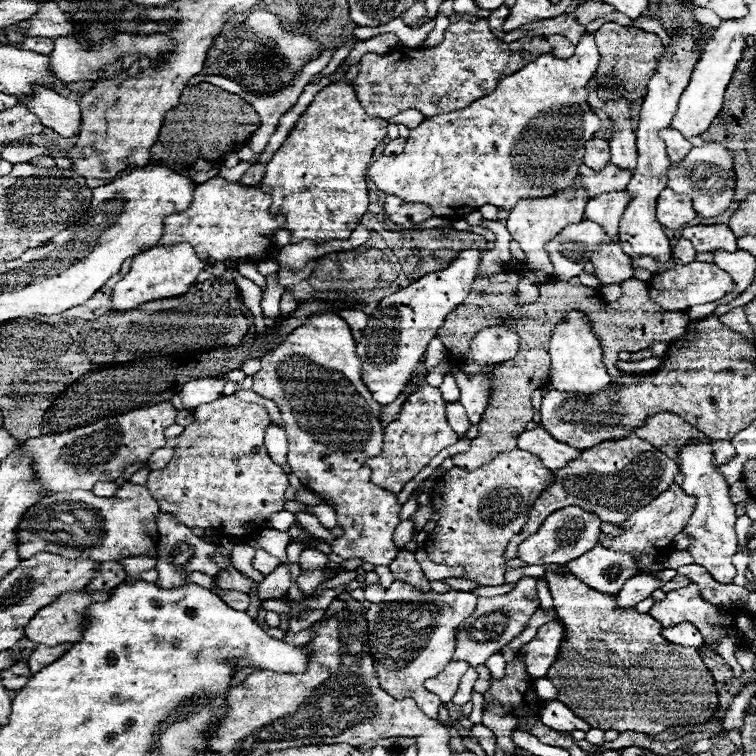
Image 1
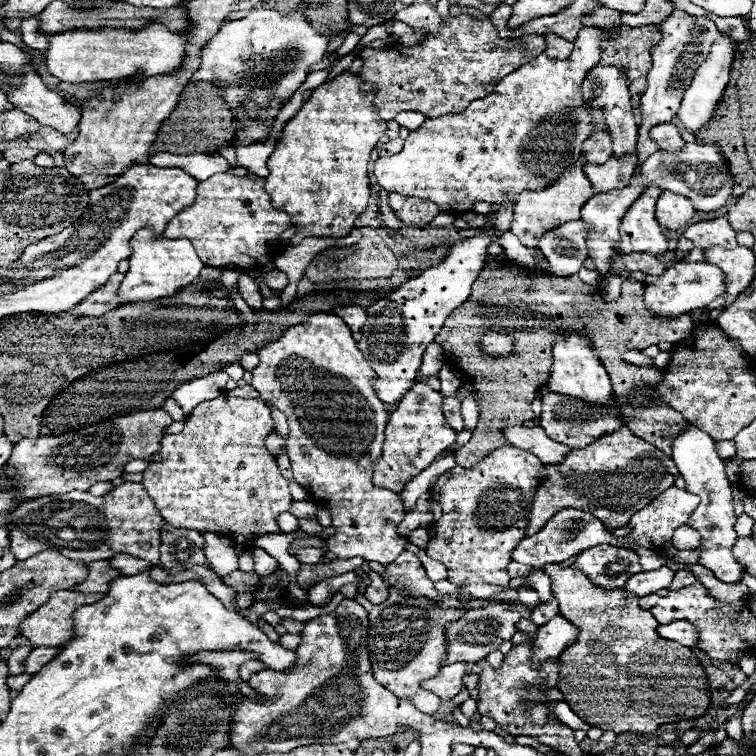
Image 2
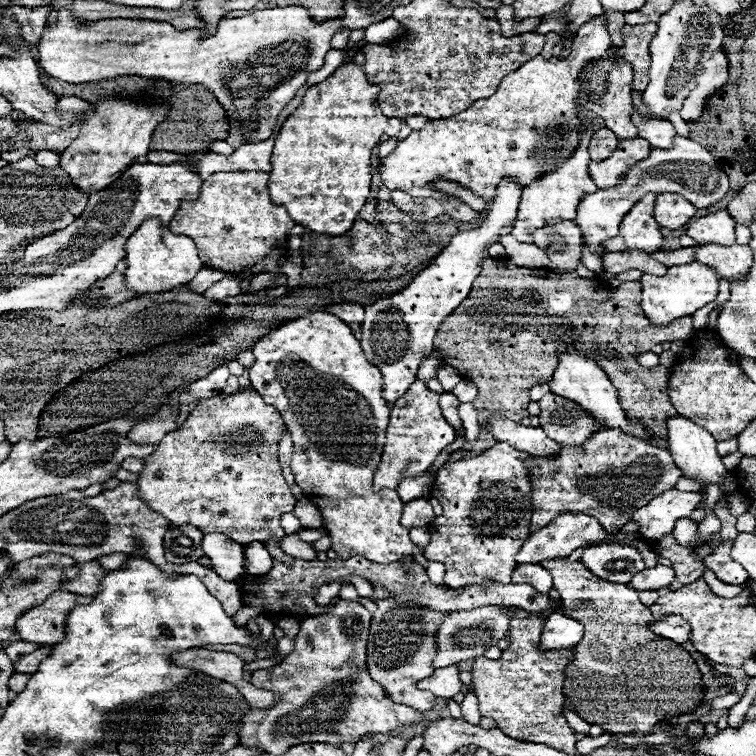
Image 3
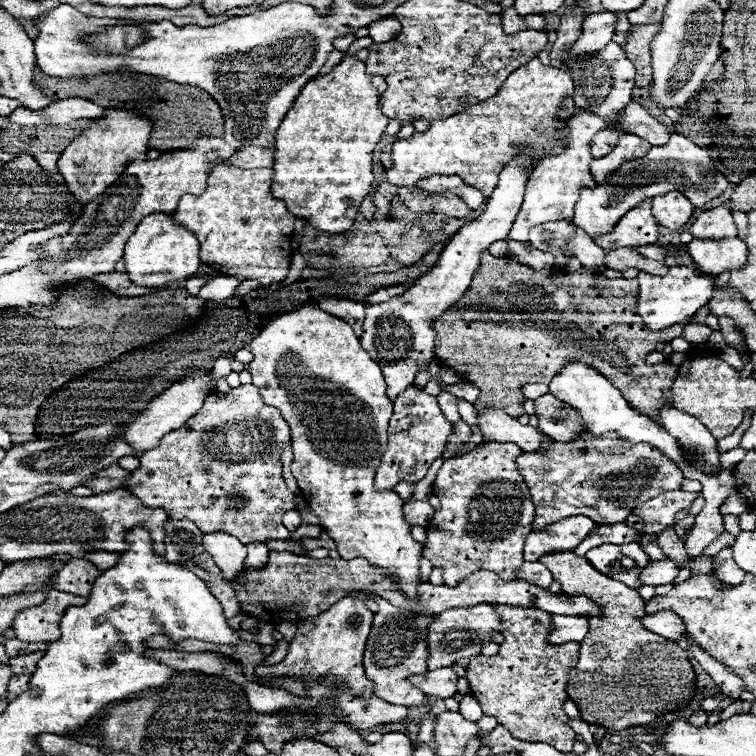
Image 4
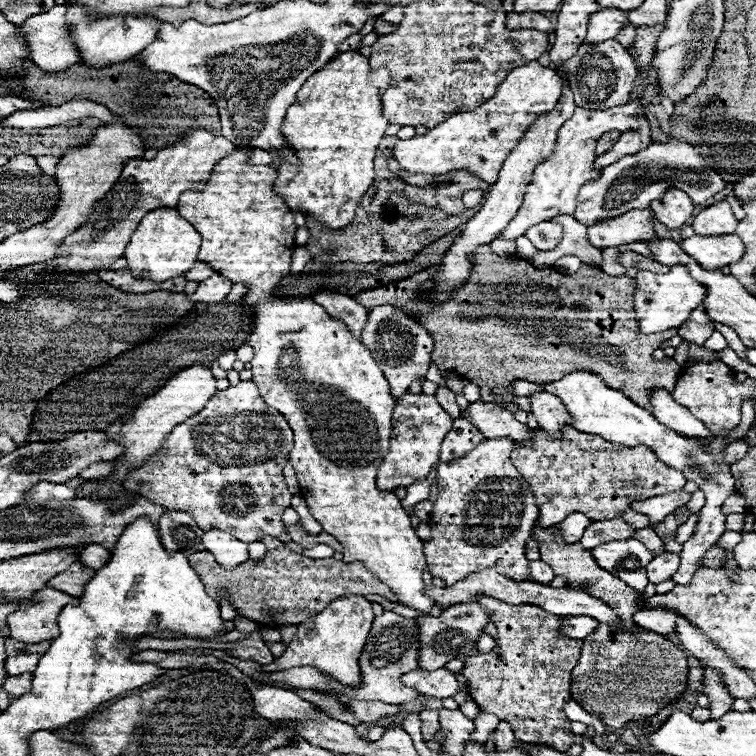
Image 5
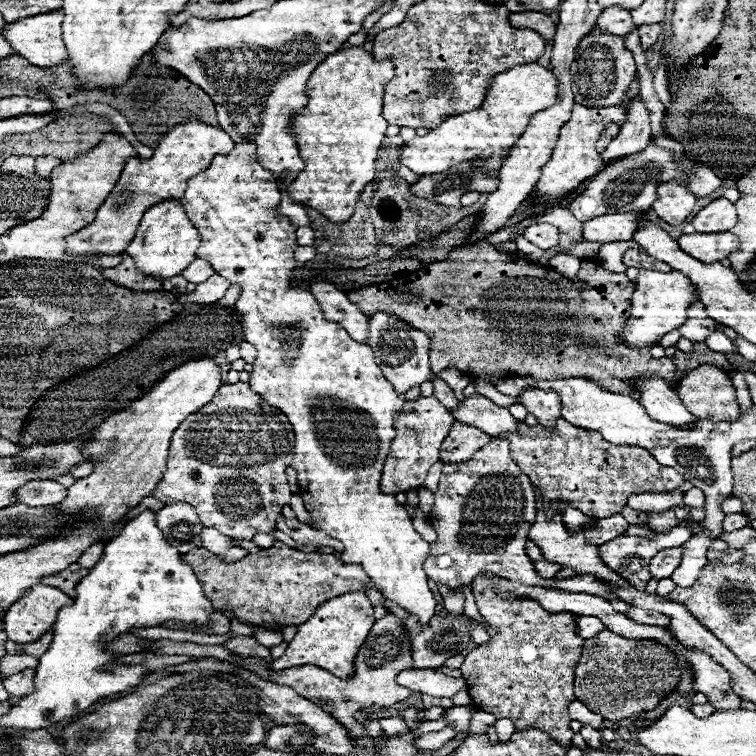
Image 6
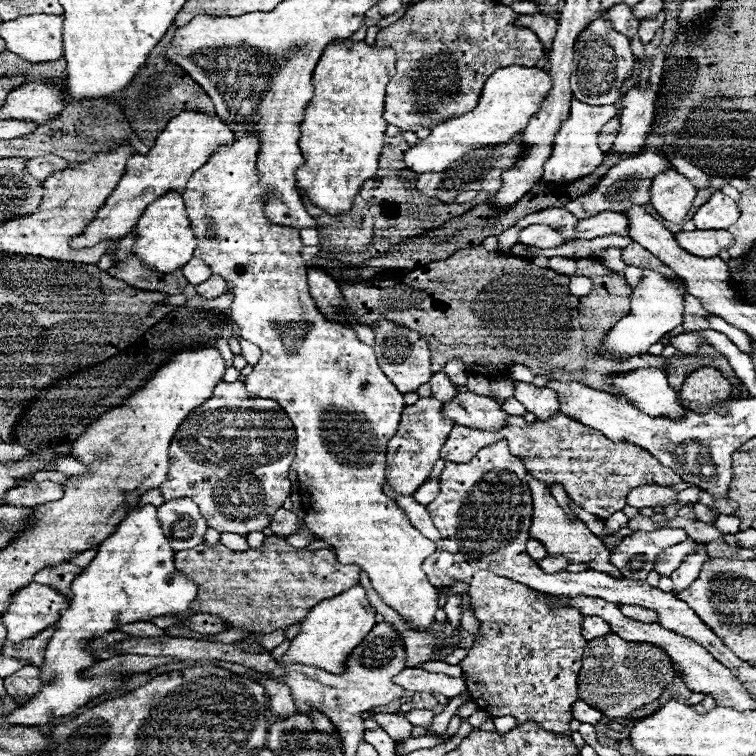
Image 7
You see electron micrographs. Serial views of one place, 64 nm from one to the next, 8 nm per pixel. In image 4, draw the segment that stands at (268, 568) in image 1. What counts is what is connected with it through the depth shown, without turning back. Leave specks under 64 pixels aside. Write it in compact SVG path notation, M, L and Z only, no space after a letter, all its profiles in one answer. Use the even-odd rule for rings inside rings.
M252 542L248 546L248 556L246 556L246 568L258 570L264 568L268 562L269 548L263 542Z

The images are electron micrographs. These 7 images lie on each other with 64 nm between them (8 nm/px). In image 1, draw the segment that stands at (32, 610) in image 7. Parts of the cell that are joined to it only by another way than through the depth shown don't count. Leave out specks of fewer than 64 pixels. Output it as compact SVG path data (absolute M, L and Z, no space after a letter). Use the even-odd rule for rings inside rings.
M66 592L26 624L26 638L46 646L78 642L86 626L86 608L108 598L110 592Z

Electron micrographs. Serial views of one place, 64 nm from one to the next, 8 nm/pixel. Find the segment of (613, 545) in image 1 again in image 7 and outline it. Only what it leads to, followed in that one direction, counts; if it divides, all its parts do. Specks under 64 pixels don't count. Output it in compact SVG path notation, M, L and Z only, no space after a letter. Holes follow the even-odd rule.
M646 486L646 488L634 488L634 492L630 492L626 502L632 508L656 508L656 506L676 504L676 498L678 492L674 492L672 488Z

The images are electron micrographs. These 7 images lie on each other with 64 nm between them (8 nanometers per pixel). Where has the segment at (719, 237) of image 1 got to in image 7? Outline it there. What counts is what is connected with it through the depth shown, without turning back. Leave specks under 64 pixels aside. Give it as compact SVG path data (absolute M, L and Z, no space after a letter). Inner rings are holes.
M716 192L706 204L698 208L692 220L698 230L728 230L738 220L738 216L740 212L736 202L722 192Z

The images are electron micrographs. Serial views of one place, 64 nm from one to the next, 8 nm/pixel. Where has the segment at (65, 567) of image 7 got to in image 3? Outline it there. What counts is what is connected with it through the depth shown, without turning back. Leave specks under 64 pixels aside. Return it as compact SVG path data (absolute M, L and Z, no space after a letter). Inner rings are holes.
M82 562L76 566L80 568L80 576L66 582L62 588L66 592L82 592L84 596L98 592L100 580L104 580L102 576L106 576L106 570L100 566L100 562Z

